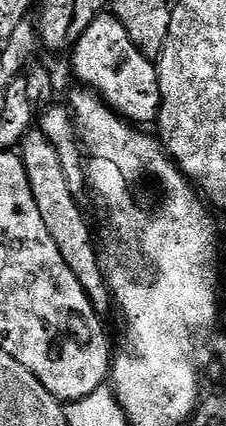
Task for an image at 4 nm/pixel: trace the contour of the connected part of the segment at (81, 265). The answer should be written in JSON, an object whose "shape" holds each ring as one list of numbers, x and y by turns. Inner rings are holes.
{"shape":[[34,128,22,139,20,157,28,174,28,184,32,197,36,200,36,208,40,208,40,216,52,240,56,240,56,248,60,248,60,256,64,256,64,264,72,268,72,276,80,280,80,288,86,290,90,303,99,316,106,316,112,310,110,284,106,281,103,259,98,258,98,250,94,247,94,236,90,226,78,207,79,199,68,184,68,176,64,176,64,168,60,164,60,156,56,156,56,148,47,140,41,129]]}

